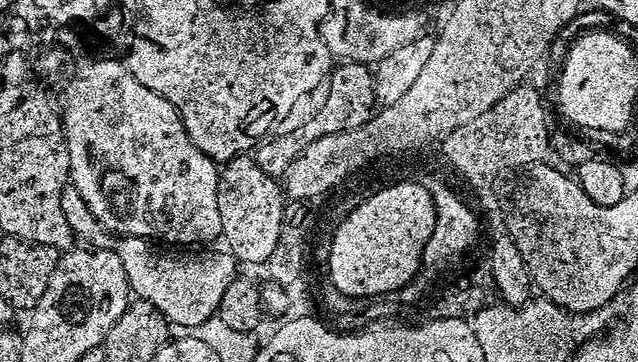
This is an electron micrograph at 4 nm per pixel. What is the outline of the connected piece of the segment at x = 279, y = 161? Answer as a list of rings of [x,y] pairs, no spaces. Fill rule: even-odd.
[[[345,60],[334,65],[327,79],[327,89],[324,94],[325,99],[322,100],[321,107],[302,126],[297,126],[286,134],[274,133],[256,147],[255,157],[264,174],[278,180],[284,179],[291,164],[295,164],[295,160],[299,160],[302,152],[311,144],[315,144],[315,140],[323,140],[323,136],[335,136],[339,132],[347,132],[367,124],[367,120],[373,117],[375,107],[378,105],[373,72],[364,62]]]

